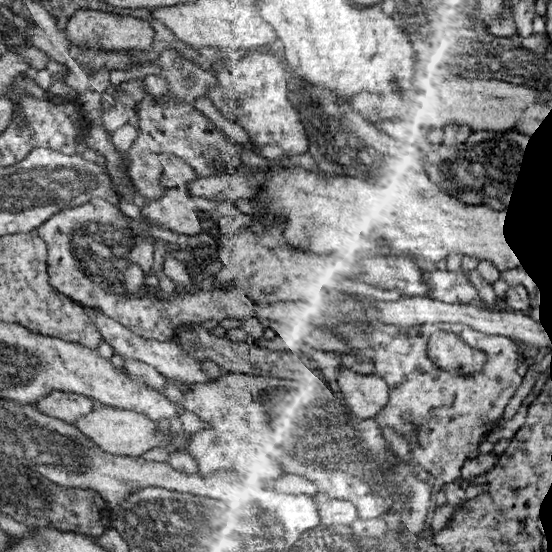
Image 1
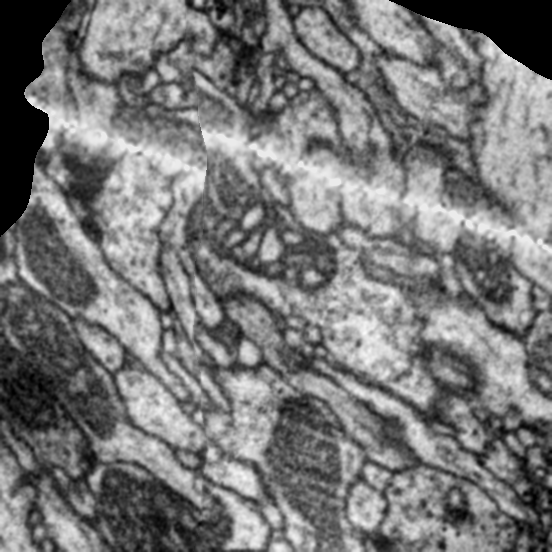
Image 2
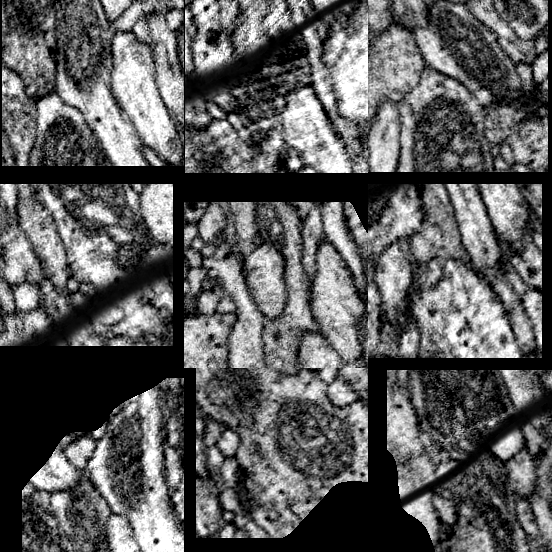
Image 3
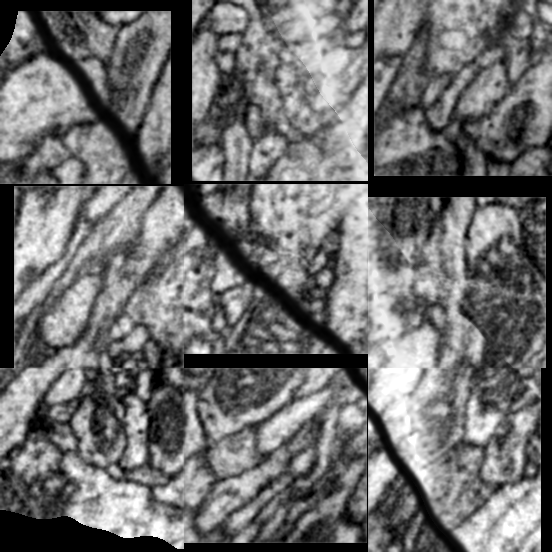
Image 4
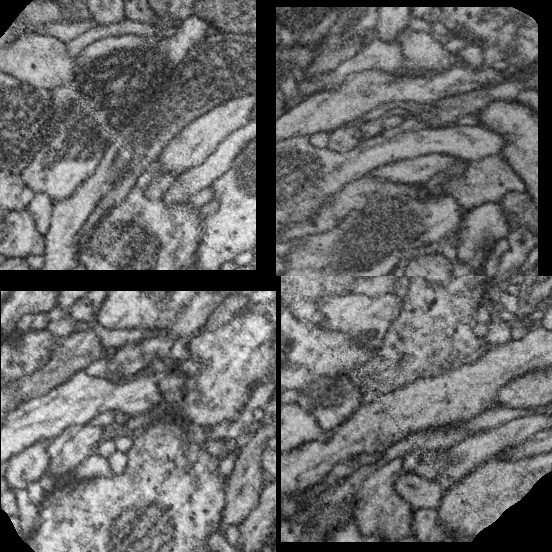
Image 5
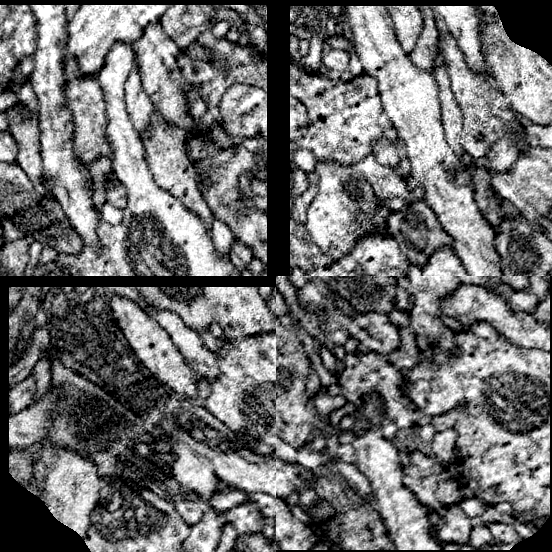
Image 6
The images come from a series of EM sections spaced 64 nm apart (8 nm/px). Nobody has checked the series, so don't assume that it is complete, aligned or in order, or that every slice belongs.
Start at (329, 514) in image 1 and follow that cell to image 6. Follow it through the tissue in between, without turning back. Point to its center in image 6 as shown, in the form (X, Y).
(204, 540)

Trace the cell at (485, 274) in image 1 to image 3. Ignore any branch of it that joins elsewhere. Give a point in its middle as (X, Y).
(230, 501)

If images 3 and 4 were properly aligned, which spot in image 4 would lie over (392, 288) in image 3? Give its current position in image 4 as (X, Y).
(477, 98)

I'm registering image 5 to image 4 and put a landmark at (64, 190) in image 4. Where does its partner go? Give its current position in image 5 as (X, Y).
(471, 490)

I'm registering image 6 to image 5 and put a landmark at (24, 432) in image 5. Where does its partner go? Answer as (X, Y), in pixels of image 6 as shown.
(409, 519)

